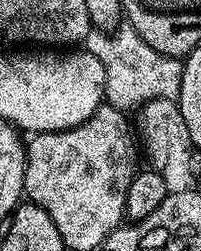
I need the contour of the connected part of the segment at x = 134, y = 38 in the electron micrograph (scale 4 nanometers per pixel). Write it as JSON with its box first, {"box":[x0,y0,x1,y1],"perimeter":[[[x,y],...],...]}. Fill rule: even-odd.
{"box":[84,25,182,109],"perimeter":[[[128,25],[119,26],[117,29],[108,32],[91,29],[86,34],[84,40],[84,49],[104,65],[104,77],[106,78],[105,102],[110,105],[127,105],[131,103],[132,108],[138,109],[143,103],[150,102],[153,99],[174,99],[180,89],[182,80],[182,59],[173,59],[148,45],[144,37],[140,37]]]}

